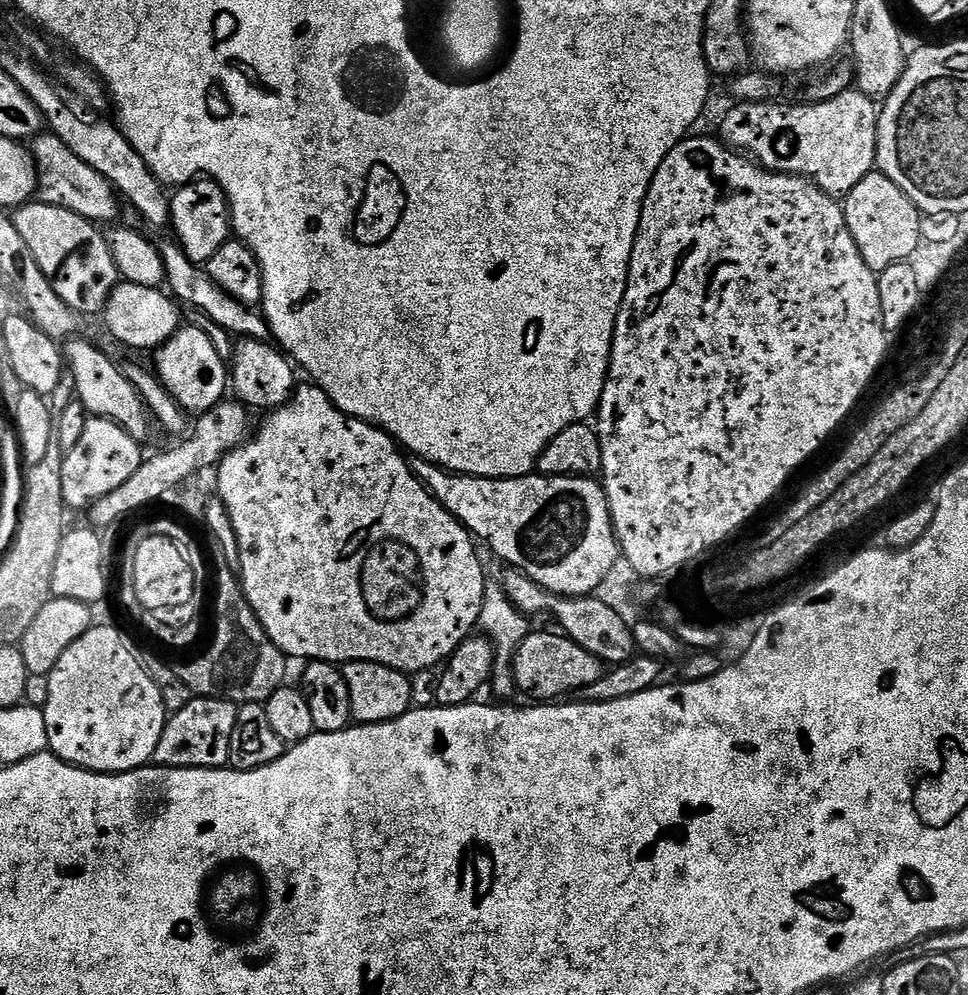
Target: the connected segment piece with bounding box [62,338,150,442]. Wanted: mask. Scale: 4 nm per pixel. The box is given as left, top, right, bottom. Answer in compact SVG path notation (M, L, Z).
M69 338L63 341L62 355L66 361L67 371L76 384L75 399L83 404L89 417L101 416L113 420L133 436L135 440L147 441L150 413L148 407L142 402L138 390L126 382L122 375L119 363L111 360L100 348L95 348L85 338Z

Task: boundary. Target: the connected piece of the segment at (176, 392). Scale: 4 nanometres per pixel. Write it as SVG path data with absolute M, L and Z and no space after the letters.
M181 327L155 351L154 370L169 395L189 415L201 416L219 404L227 395L230 384L228 366L220 357L208 334L197 327Z

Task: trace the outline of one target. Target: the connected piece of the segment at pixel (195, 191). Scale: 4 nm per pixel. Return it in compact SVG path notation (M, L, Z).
M197 178L191 184L181 184L171 193L168 205L171 231L176 231L175 243L195 266L207 265L214 254L230 238L230 213L226 194L213 180Z

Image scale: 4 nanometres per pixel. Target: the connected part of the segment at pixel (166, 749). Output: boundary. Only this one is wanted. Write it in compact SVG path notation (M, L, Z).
M198 696L186 706L167 717L162 738L154 750L151 763L161 768L222 768L227 765L230 733L234 730L237 705L230 700L217 700L215 696Z

